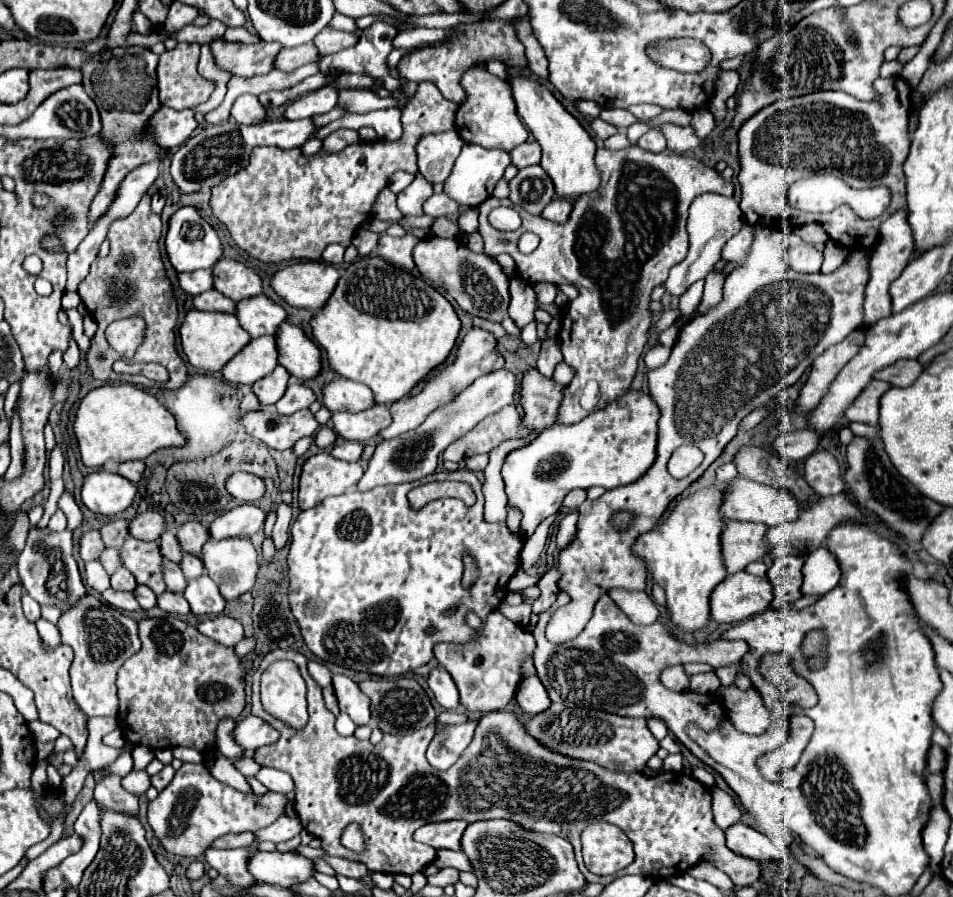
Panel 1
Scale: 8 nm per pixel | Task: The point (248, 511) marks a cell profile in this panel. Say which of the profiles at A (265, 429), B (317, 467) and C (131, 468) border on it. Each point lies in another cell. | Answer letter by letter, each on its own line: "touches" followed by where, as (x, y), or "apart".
A: apart
B: apart
C: apart

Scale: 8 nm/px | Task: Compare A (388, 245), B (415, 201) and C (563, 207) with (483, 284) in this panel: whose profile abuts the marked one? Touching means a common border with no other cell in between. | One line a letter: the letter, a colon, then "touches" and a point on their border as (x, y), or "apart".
A: touches (412, 256)
B: apart
C: apart

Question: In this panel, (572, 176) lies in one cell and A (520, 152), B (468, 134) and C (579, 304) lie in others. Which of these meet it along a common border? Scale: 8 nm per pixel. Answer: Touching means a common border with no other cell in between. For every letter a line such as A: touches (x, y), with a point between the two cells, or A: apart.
A: touches (541, 150)
B: touches (516, 107)
C: touches (600, 174)

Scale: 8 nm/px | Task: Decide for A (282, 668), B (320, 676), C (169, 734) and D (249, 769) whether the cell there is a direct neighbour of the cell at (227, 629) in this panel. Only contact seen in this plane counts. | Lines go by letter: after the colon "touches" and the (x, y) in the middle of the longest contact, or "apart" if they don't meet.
A: apart
B: apart
C: touches (212, 638)
D: apart

